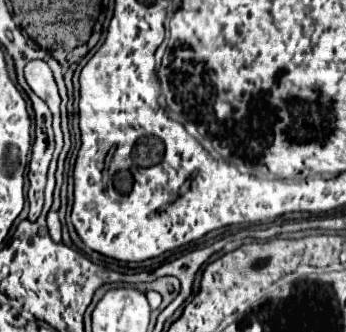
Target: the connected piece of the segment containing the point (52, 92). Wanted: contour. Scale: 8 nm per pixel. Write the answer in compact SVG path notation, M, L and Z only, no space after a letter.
M41 59L29 61L25 65L25 81L33 89L33 93L49 105L49 109L53 113L53 131L55 131L55 141L57 141L57 109L59 109L61 99L59 99L57 85L55 85L49 65Z

